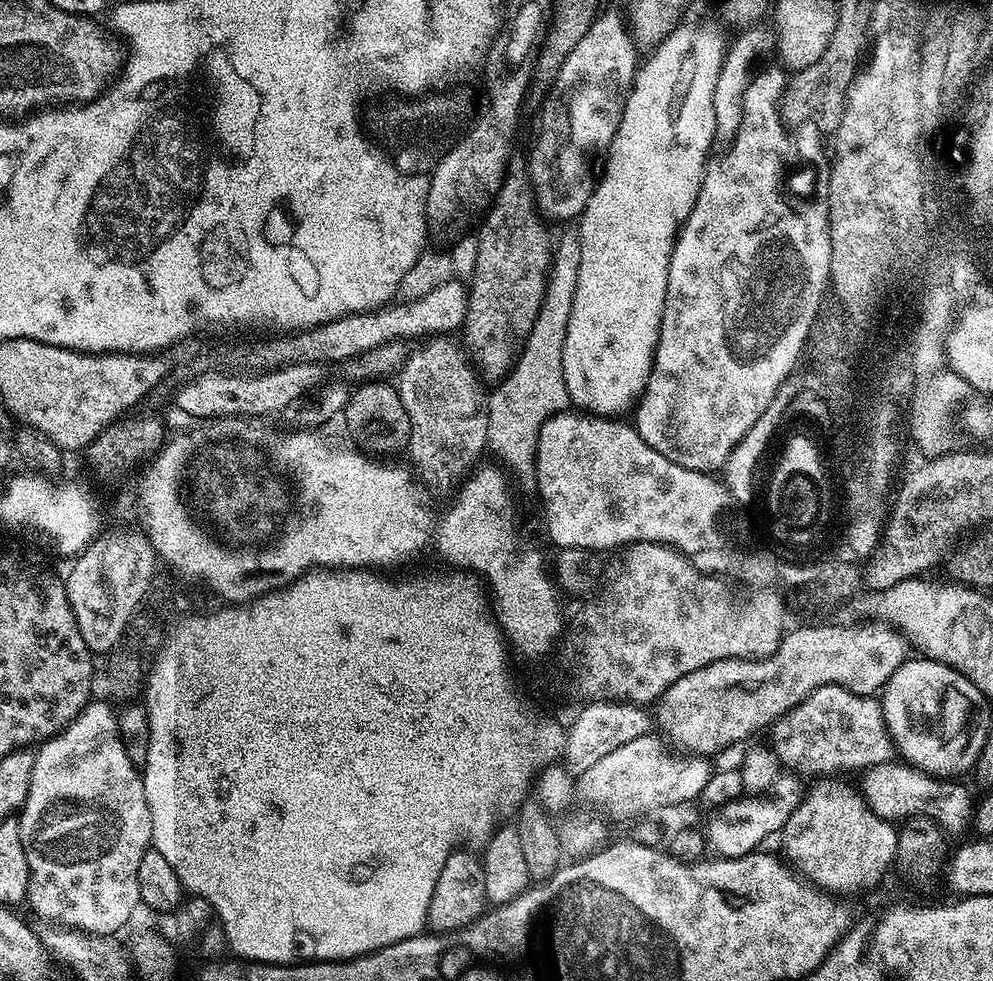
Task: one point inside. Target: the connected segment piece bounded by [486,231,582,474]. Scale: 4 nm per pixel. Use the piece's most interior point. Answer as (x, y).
(520, 404)

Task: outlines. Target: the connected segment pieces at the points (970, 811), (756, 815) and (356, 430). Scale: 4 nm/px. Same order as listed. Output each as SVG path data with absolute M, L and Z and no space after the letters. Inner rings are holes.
M903 762L876 764L867 769L858 783L858 791L883 820L900 822L906 814L923 814L942 828L949 837L960 836L974 820L974 799L966 785L952 778L928 776ZM904 812L908 812L904 814Z
M781 774L774 782L770 794L760 796L742 795L722 807L717 807L716 817L706 827L707 847L720 858L744 856L757 851L760 844L771 832L779 833L784 824L794 814L794 810L804 801L806 795L805 781L796 774Z
M372 381L359 385L350 395L342 413L343 420L354 440L353 445L376 458L392 458L407 449L410 434L409 415L402 404L399 389L389 381Z

